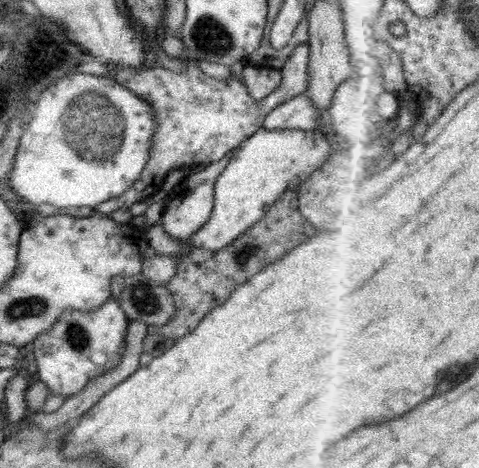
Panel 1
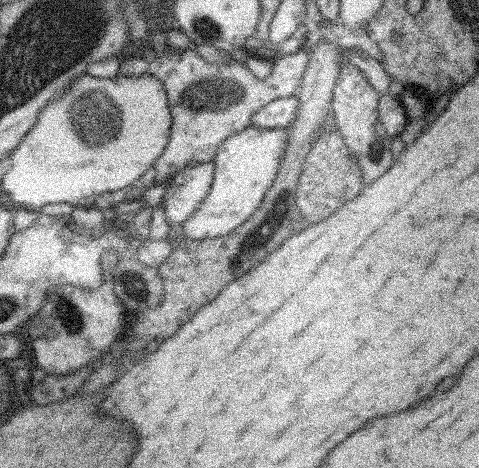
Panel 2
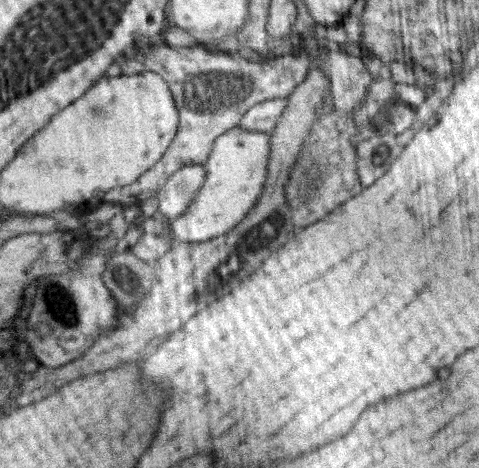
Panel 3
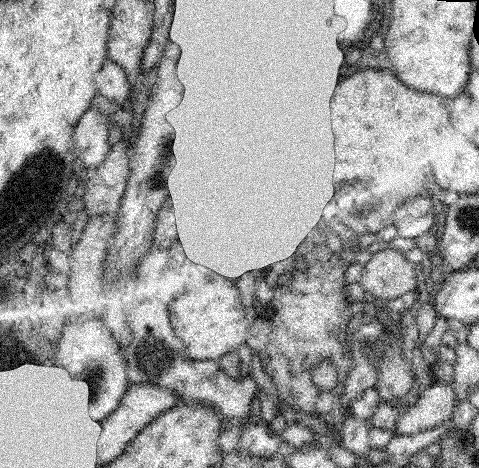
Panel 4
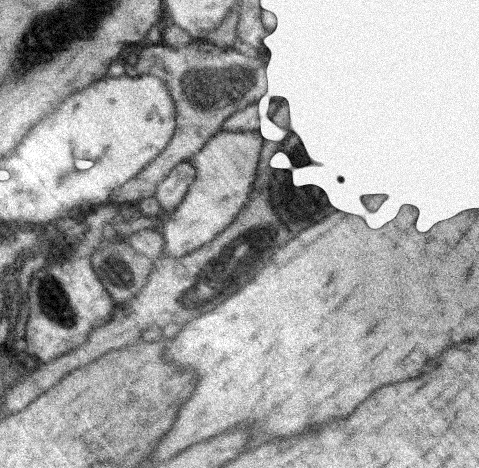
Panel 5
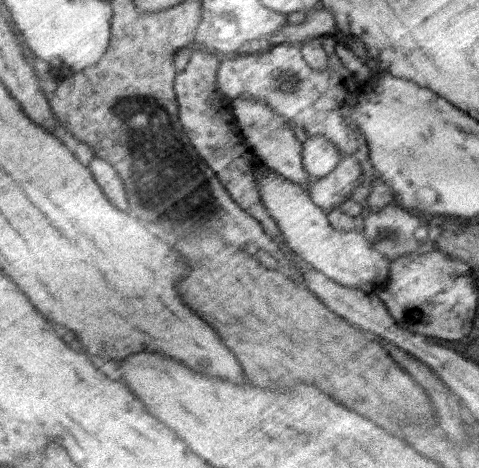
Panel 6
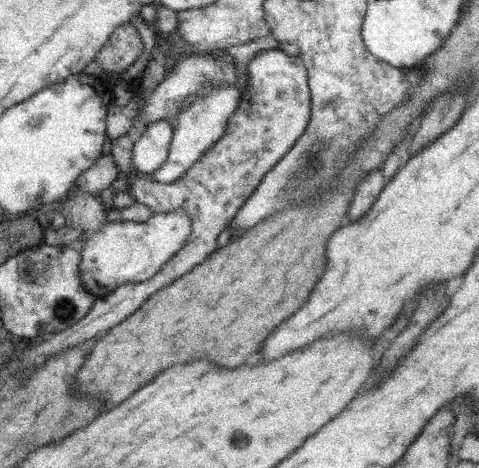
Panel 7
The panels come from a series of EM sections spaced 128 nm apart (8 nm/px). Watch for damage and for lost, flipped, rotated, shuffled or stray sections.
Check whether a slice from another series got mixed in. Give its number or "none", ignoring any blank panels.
4

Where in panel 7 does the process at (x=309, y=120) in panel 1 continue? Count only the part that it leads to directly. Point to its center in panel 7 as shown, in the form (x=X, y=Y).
(x=200, y=126)

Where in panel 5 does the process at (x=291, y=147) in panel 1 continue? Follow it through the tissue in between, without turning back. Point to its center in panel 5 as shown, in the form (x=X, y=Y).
(x=226, y=168)

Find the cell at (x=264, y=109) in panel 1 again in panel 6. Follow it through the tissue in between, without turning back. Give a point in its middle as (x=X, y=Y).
(x=310, y=99)

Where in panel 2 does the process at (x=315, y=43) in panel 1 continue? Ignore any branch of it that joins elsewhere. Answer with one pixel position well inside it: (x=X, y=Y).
(x=198, y=270)

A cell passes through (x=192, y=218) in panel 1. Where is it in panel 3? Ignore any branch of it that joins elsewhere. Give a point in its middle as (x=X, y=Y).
(x=178, y=192)

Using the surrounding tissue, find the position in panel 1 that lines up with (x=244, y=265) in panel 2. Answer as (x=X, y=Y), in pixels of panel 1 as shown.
(x=243, y=273)

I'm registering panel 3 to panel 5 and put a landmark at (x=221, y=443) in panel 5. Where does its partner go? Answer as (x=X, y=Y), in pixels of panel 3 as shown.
(x=221, y=443)

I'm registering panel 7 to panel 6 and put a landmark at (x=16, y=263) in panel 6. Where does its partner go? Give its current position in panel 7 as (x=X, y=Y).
(x=462, y=263)

